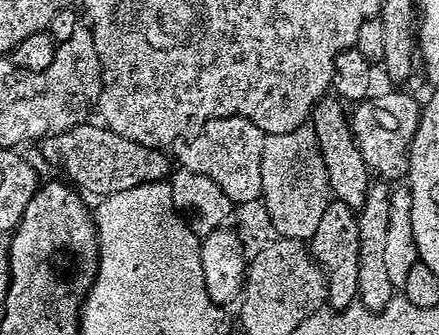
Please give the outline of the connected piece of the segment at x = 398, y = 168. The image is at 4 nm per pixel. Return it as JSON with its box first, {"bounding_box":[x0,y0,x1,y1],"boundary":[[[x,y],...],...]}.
{"bounding_box":[349,90,420,182],"boundary":[[[390,90],[386,96],[386,112],[378,104],[373,104],[373,99],[367,98],[353,105],[352,111],[349,113],[350,129],[354,131],[354,141],[360,150],[360,154],[364,154],[364,162],[370,167],[371,173],[378,172],[383,181],[398,182],[406,176],[406,168],[410,164],[410,143],[418,129],[418,117],[420,115],[419,101],[414,101],[412,97],[405,96],[402,90]]]}

